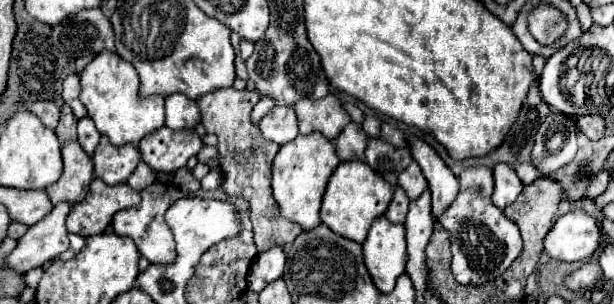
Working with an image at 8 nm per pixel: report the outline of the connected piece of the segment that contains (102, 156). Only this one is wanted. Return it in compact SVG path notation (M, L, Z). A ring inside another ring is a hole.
M100 138L100 144L92 156L94 174L108 186L122 184L134 172L140 162L140 150L136 146L112 146L108 138Z

